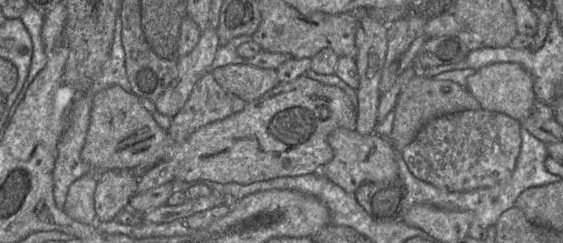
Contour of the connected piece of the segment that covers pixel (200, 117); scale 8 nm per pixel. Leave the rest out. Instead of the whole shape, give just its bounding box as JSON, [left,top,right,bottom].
[167,72,246,144]

